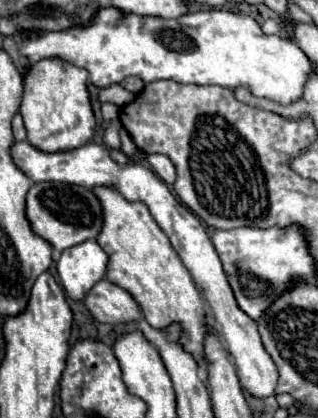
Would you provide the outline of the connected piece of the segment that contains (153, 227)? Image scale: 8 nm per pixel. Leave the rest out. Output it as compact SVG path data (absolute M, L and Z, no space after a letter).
M107 185L93 187L91 191L97 195L103 209L103 227L97 235L97 243L109 255L105 277L139 303L141 313L151 327L165 329L169 323L179 323L183 327L181 345L203 363L203 335L205 329L213 329L213 325L207 321L207 309L193 277L175 253L167 235L155 223L145 203L127 201L119 191Z

